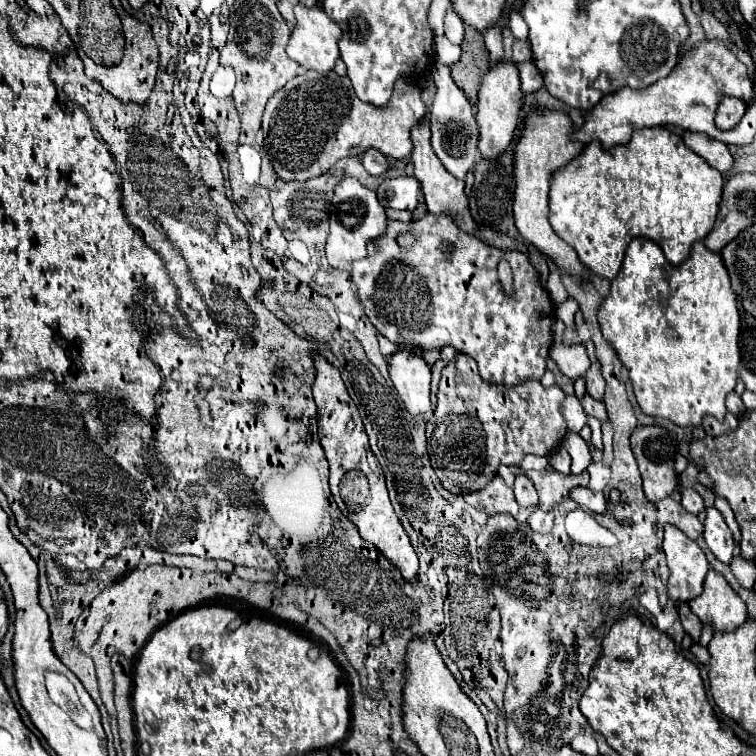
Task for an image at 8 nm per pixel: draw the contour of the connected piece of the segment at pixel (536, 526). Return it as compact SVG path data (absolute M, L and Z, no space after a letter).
M535 509L531 513L531 517L527 519L527 523L529 523L529 527L535 533L549 533L551 527L553 527L553 517L551 517L551 513L545 513L541 509Z

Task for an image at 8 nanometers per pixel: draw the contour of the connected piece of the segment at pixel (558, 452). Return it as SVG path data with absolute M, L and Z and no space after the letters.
M557 447L551 451L549 455L547 455L547 459L549 459L551 467L553 467L553 469L557 469L559 473L563 473L563 475L567 475L567 473L569 473L569 467L571 467L571 457L569 457L569 453L567 453L565 448Z

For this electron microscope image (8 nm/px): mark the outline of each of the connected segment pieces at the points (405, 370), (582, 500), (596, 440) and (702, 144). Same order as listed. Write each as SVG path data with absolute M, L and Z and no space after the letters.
M407 349L395 351L389 357L389 377L393 381L395 391L403 399L405 409L413 417L423 415L431 409L429 401L431 369L419 355Z
M579 487L571 491L571 499L583 507L587 507L593 513L605 513L607 511L607 501L601 491L591 491L587 487Z
M587 415L587 424L590 426L592 431L592 443L597 447L597 449L601 449L601 423L596 418L591 418Z
M691 131L683 133L683 141L691 151L701 155L711 167L715 167L723 175L733 167L733 157L725 143L711 139L707 135L701 135L701 133L691 133Z

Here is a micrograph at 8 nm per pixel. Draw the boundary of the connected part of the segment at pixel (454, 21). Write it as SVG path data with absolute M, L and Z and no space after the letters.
M449 9L445 15L445 37L449 37L449 41L461 45L463 41L463 21Z

